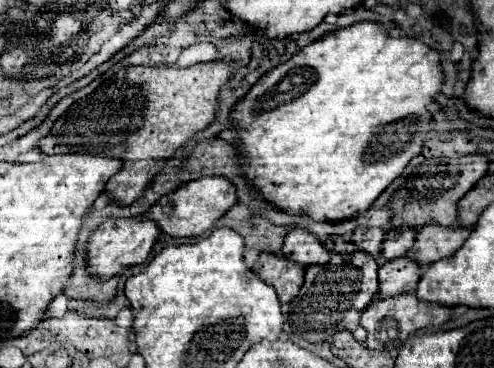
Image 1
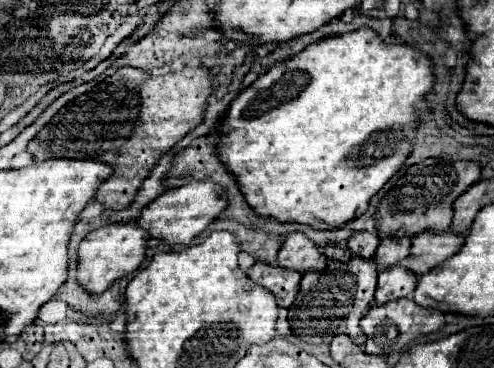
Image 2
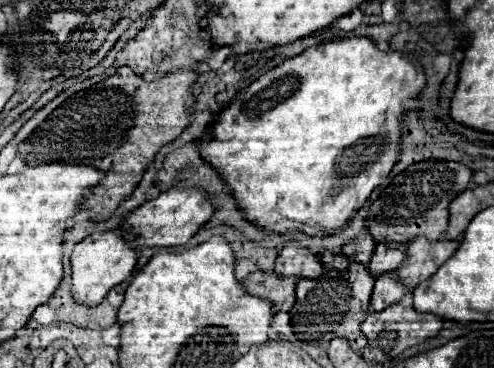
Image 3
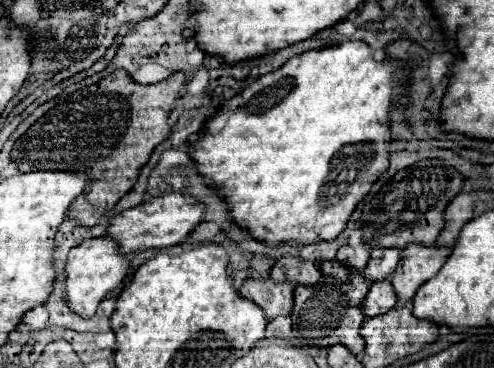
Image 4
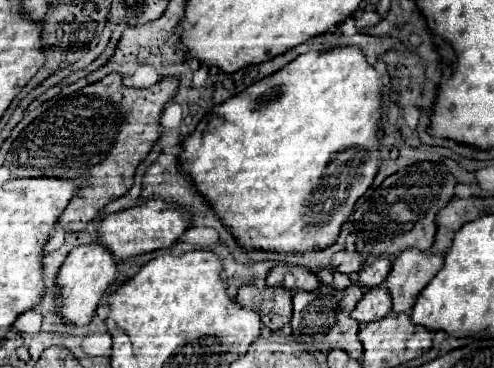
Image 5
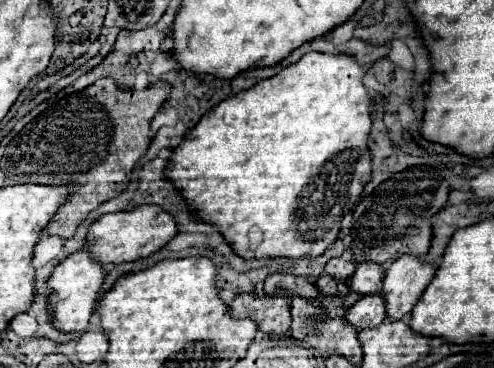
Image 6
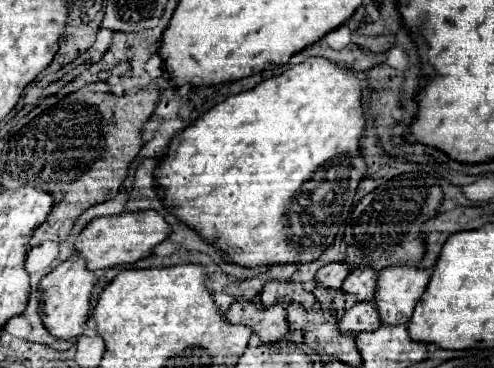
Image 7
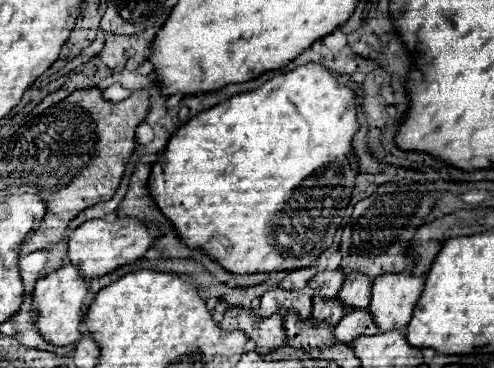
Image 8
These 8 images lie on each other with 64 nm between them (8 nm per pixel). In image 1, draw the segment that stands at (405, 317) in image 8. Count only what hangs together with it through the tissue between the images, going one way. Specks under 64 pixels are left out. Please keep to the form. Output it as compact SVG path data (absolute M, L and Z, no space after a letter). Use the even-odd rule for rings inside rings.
M426 224L418 230L416 242L406 256L412 256L420 266L432 264L452 256L452 252L464 244L468 234L468 228L440 228L440 224Z

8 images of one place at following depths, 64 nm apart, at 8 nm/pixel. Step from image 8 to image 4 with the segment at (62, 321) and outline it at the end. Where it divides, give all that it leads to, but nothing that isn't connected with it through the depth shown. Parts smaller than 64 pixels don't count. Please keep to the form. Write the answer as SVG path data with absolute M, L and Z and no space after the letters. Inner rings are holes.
M92 238L84 240L80 246L68 252L68 262L64 268L66 274L66 300L68 308L78 316L94 316L98 304L108 292L112 292L128 272L128 258L118 254L118 246L110 238Z

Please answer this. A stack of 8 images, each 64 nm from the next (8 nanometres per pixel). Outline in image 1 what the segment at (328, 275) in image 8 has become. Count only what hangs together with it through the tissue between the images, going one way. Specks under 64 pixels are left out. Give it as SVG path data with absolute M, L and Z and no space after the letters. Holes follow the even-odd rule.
M356 228L352 232L352 242L356 246L356 250L368 252L374 258L380 256L382 250L382 240L384 240L384 230L382 228Z

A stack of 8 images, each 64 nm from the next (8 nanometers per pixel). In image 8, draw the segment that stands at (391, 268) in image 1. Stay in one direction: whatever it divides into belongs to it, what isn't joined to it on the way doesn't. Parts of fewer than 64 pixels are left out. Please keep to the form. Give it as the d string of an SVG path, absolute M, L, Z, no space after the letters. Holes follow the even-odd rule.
M350 310L334 328L332 328L332 336L336 340L340 340L342 344L352 344L354 338L358 336L372 336L376 334L378 328L370 316L368 310Z

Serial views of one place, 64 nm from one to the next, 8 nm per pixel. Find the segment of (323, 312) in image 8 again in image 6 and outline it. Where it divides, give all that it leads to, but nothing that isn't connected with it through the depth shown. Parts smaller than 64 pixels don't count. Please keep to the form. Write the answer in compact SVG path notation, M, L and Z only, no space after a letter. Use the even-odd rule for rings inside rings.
M318 276L316 278L316 288L326 296L346 296L348 290L350 290L346 282L334 280L330 276Z

